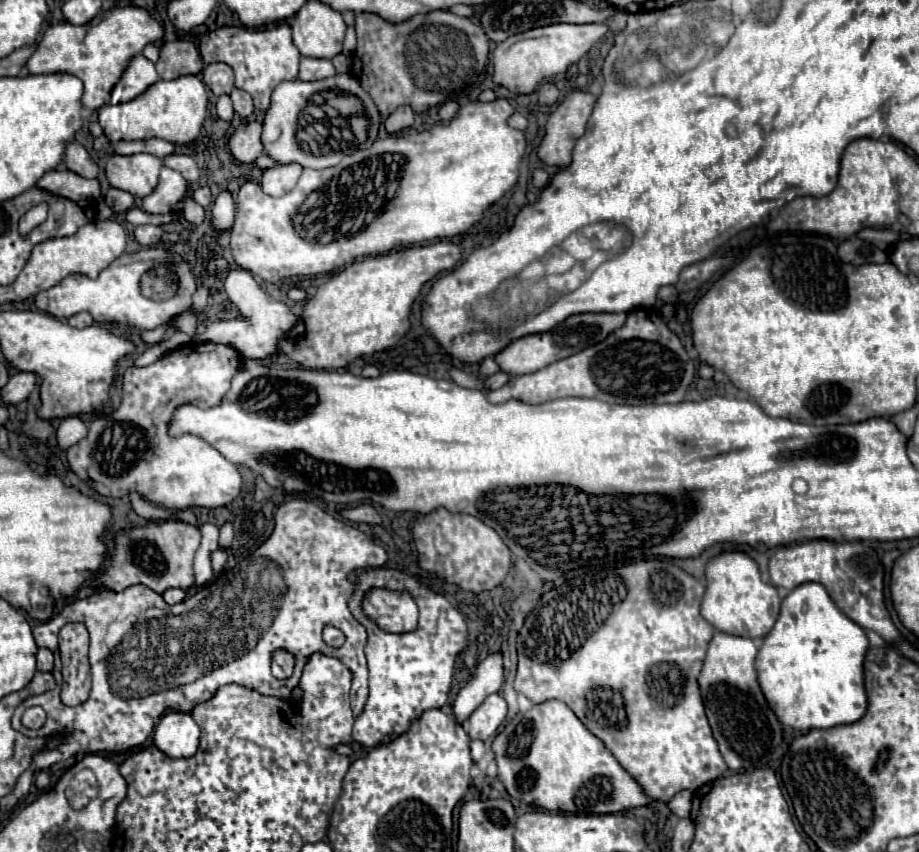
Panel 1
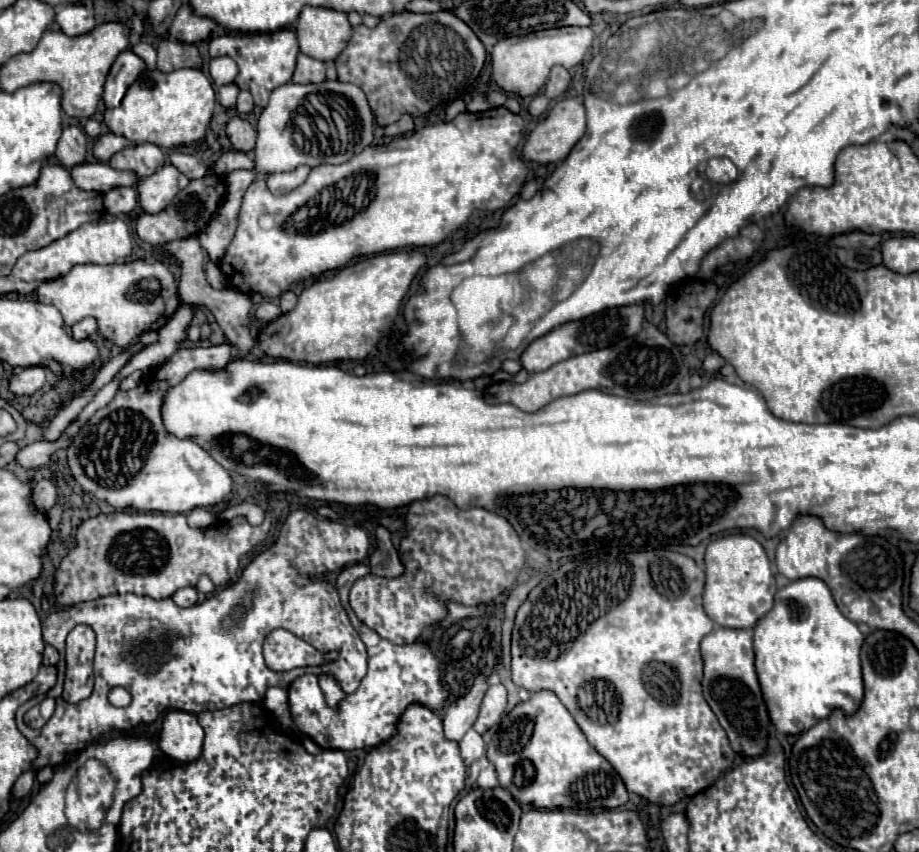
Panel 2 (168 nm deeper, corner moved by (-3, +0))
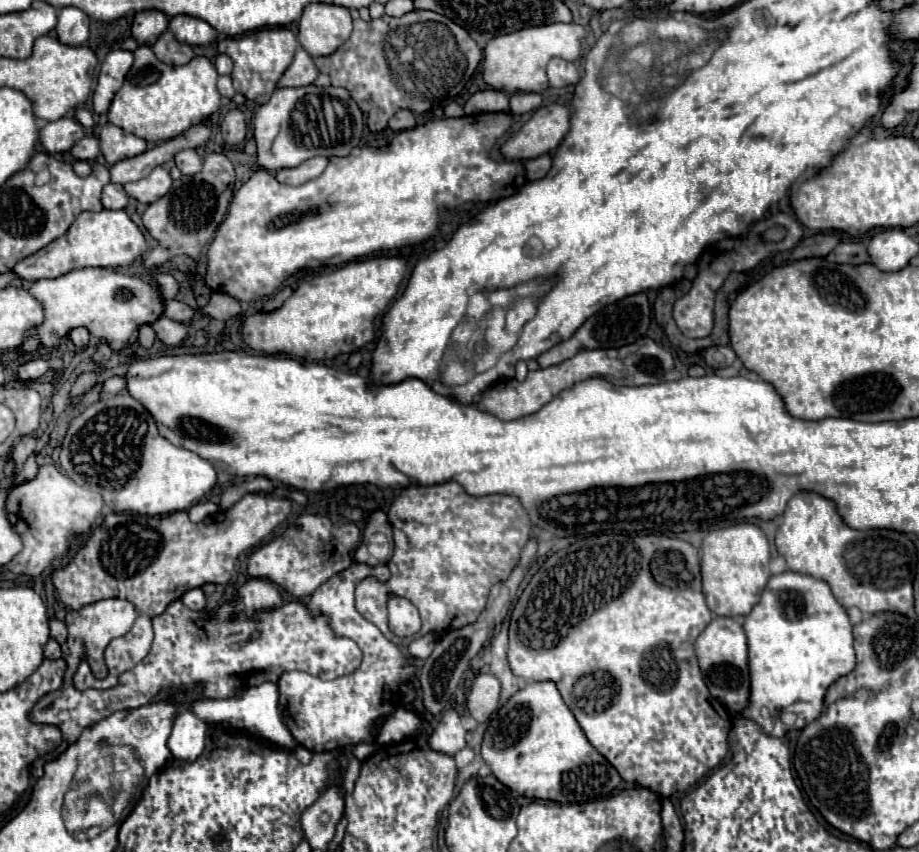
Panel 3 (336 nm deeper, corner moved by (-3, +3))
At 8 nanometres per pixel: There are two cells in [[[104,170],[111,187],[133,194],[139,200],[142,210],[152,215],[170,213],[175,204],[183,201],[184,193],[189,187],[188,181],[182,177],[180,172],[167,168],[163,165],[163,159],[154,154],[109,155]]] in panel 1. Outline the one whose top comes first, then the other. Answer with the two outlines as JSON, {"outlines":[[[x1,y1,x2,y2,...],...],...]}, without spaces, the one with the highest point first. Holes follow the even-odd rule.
{"outlines":[[[154,154,109,155,104,170,111,187,130,192,140,200,157,187,163,159]],[[163,165,157,187,154,187,151,194,140,199,139,205,148,214,168,214,175,204,183,201,187,187,189,183,180,172]]]}

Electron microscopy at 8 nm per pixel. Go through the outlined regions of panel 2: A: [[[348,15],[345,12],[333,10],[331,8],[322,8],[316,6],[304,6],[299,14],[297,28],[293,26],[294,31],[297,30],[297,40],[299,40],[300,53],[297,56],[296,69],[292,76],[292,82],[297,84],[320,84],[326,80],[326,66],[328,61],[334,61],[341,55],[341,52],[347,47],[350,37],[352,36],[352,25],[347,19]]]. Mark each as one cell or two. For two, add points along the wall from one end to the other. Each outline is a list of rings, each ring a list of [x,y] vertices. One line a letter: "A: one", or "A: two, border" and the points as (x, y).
A: two, border (300, 53), (320, 59), (324, 63)

